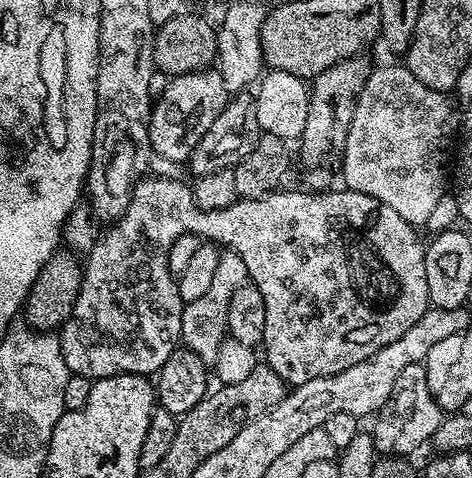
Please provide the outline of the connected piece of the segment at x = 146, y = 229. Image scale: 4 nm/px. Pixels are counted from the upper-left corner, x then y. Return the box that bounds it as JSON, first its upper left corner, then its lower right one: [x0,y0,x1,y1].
[57,176,430,388]

